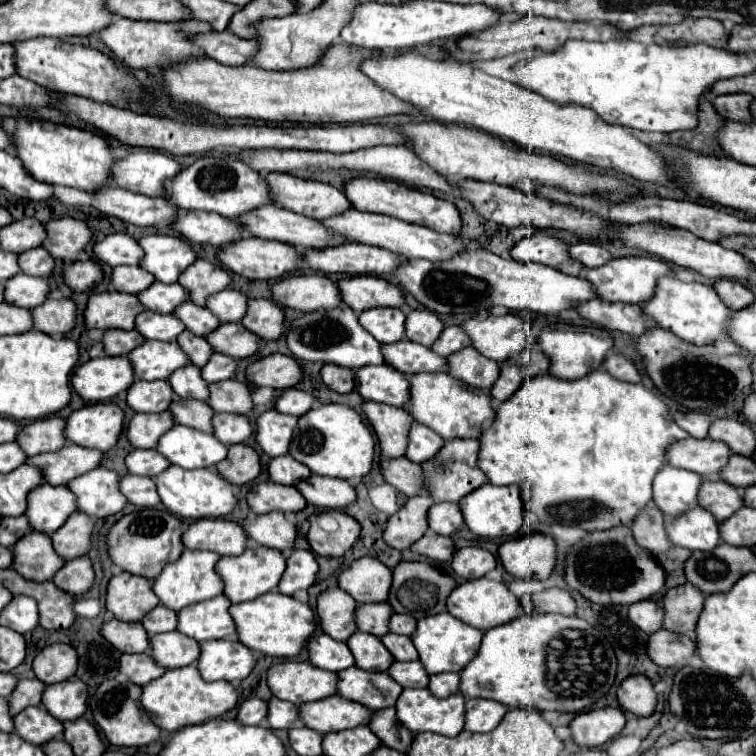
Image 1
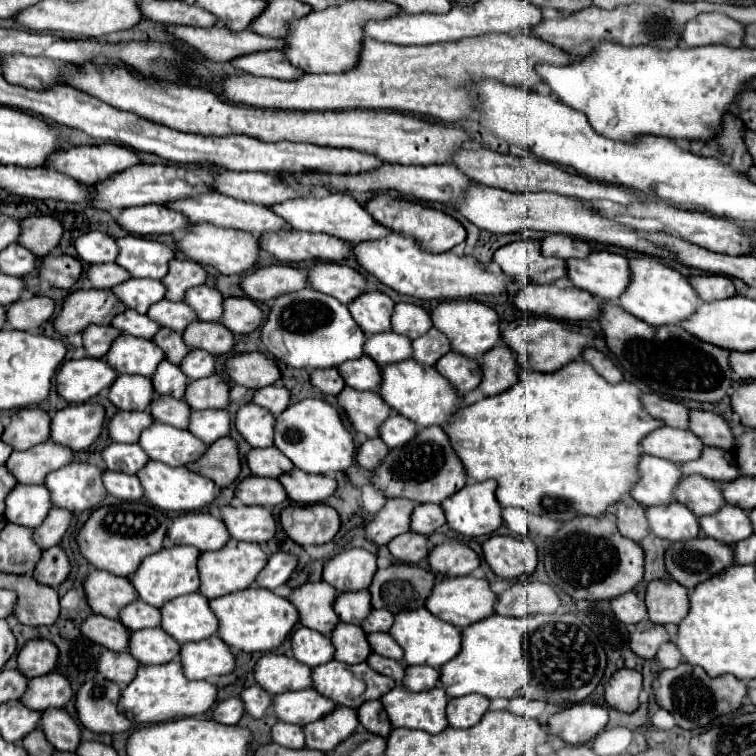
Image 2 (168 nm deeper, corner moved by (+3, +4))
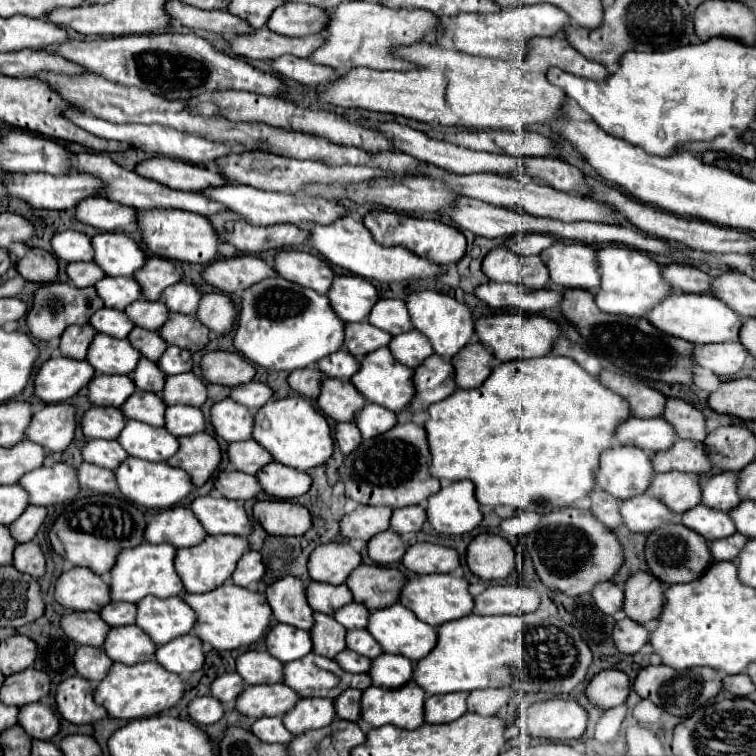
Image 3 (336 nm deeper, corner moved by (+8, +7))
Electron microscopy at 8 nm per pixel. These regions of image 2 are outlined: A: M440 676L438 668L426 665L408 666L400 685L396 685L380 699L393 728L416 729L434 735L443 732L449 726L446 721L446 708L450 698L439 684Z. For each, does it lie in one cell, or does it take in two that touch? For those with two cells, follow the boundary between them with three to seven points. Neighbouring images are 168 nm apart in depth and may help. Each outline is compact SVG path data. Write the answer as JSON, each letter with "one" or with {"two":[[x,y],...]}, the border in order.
{"A":{"two":[[400,685],[404,685],[413,691],[424,691],[438,685]]}}

